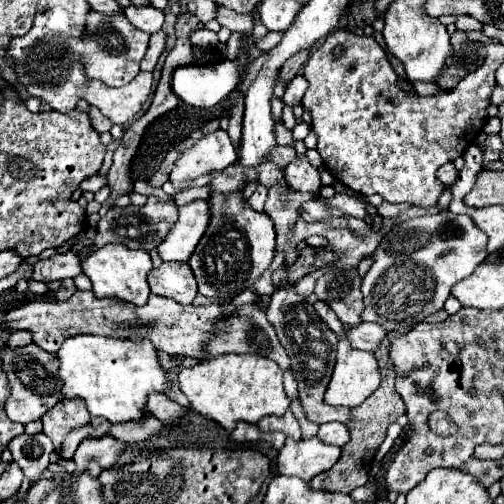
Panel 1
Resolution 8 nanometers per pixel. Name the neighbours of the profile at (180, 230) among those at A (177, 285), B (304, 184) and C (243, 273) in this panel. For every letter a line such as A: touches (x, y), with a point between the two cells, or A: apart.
A: touches (174, 261)
B: apart
C: touches (205, 231)

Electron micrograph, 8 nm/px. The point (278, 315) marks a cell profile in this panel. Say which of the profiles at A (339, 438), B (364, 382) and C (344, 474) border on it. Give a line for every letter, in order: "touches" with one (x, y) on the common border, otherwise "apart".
A: touches (334, 421)
B: touches (329, 380)
C: touches (351, 415)

